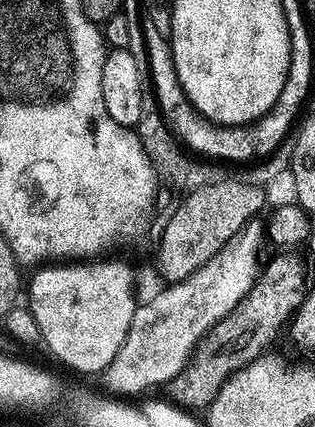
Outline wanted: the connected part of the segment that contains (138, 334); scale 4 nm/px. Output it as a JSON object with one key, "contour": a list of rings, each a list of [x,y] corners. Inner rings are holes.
{"contour":[[[250,223],[244,230],[237,234],[232,241],[227,242],[215,256],[207,259],[199,271],[195,271],[187,279],[166,284],[159,293],[151,299],[140,302],[132,316],[131,327],[128,328],[127,339],[124,340],[122,347],[116,352],[115,359],[112,360],[104,372],[104,378],[111,381],[110,392],[119,397],[135,397],[151,387],[157,385],[164,386],[185,369],[193,349],[196,347],[207,330],[215,323],[223,320],[234,310],[235,307],[251,291],[251,287],[257,281],[259,272],[259,261],[257,265],[257,252],[263,243],[263,229],[257,223]]]}

